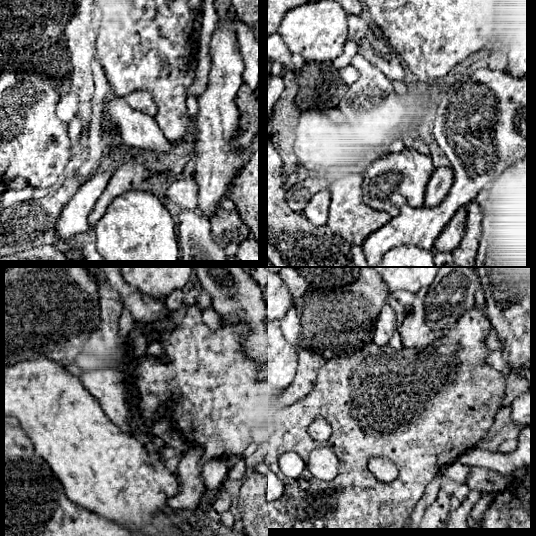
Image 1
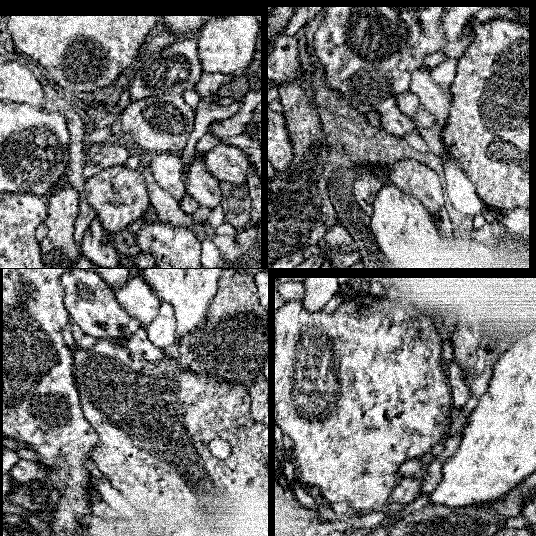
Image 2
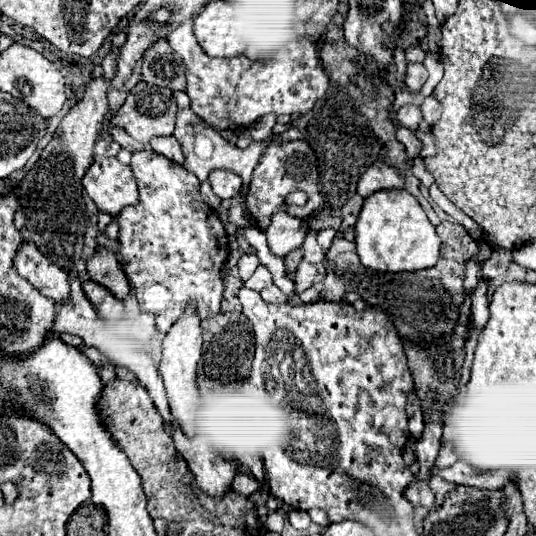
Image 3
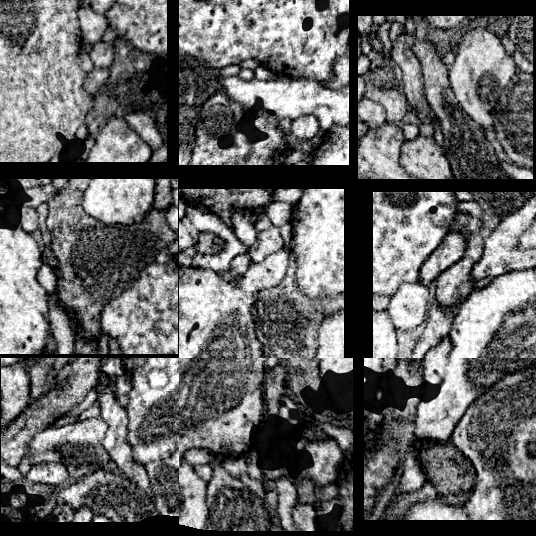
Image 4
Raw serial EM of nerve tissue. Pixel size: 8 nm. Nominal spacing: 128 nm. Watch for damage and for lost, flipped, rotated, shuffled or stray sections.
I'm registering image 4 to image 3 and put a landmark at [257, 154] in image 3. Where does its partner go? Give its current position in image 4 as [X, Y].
[278, 95]

